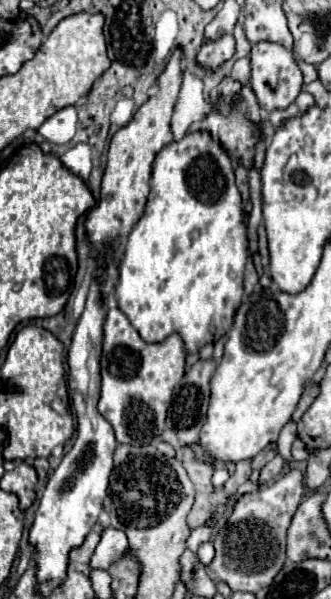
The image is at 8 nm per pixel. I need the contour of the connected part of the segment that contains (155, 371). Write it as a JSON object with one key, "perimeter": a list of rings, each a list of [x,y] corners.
{"perimeter":[[[112,294],[106,300],[106,306],[108,316],[104,322],[102,394],[98,410],[112,424],[118,442],[134,446],[150,444],[162,434],[172,390],[184,376],[184,342],[178,334],[170,334],[160,344],[146,344],[130,320],[120,312]]]}

